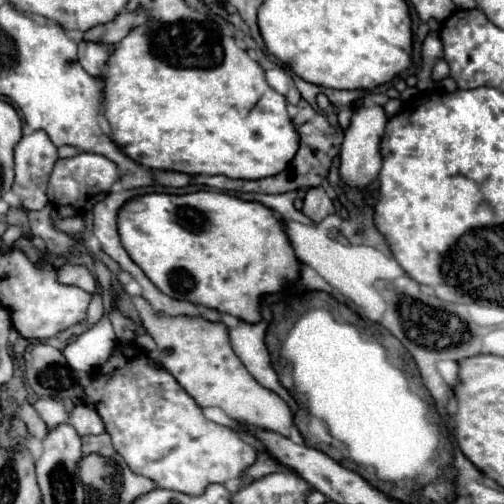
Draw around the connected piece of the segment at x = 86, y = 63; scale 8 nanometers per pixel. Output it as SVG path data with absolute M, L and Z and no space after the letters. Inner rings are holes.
M86 40L78 42L78 60L82 68L92 76L100 76L104 72L108 52L110 52L110 46L102 42L86 42Z

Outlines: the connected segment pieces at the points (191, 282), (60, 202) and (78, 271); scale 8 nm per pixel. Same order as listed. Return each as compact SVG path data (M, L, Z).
M198 190L180 196L154 192L132 198L118 212L118 234L130 258L164 294L232 314L244 322L258 322L260 298L268 292L280 292L300 274L298 258L294 258L290 240L274 212L258 202L244 202L224 192Z
M82 152L82 154L76 154L72 158L56 162L52 176L50 176L50 184L48 184L48 200L56 208L72 206L78 212L88 212L98 200L108 196L112 184L118 178L120 178L120 172L112 160L98 156L98 154Z
M66 264L58 268L58 282L60 284L74 284L80 286L86 292L94 292L94 278L92 274L84 268L84 266L74 266L74 264Z

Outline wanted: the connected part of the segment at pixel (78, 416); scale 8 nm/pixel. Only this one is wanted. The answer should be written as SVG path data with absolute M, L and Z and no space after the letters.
M76 404L74 410L70 412L70 426L76 428L76 432L80 436L88 436L88 434L102 434L104 432L104 422L102 418L96 414L96 410L92 410L86 404Z

